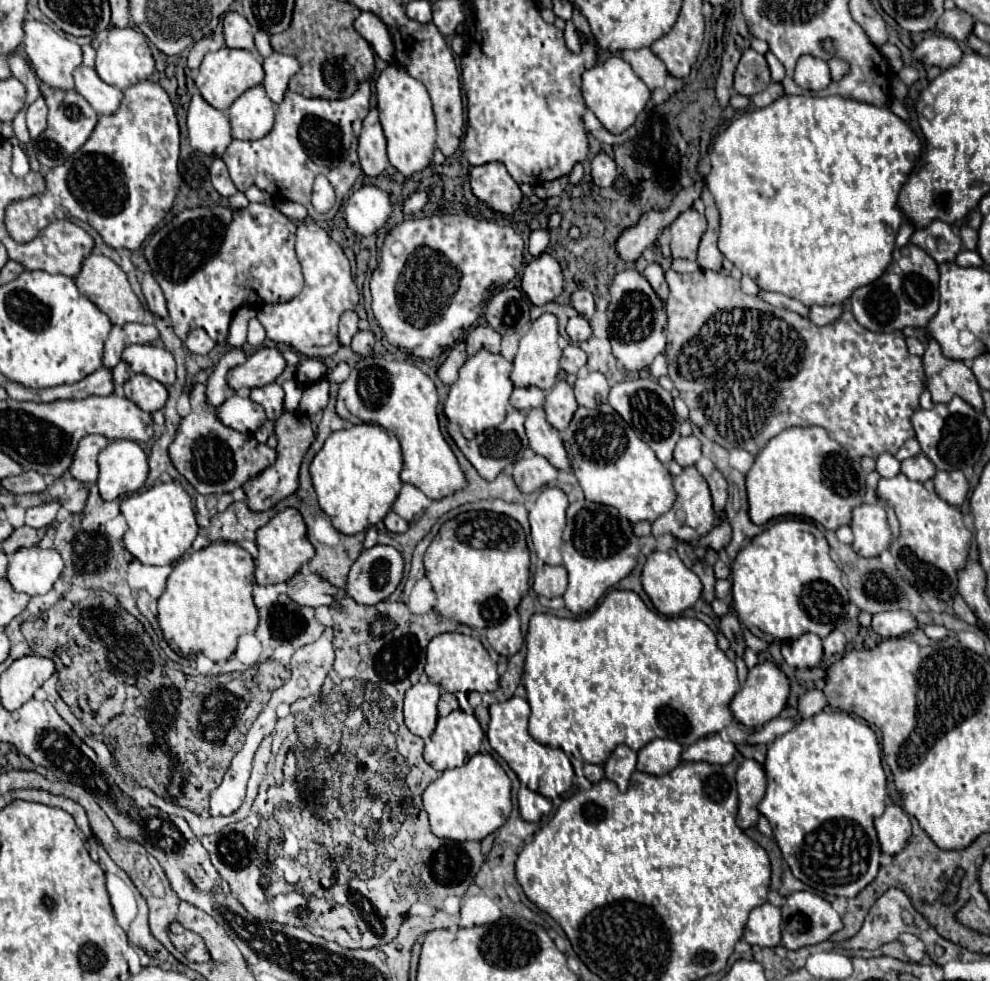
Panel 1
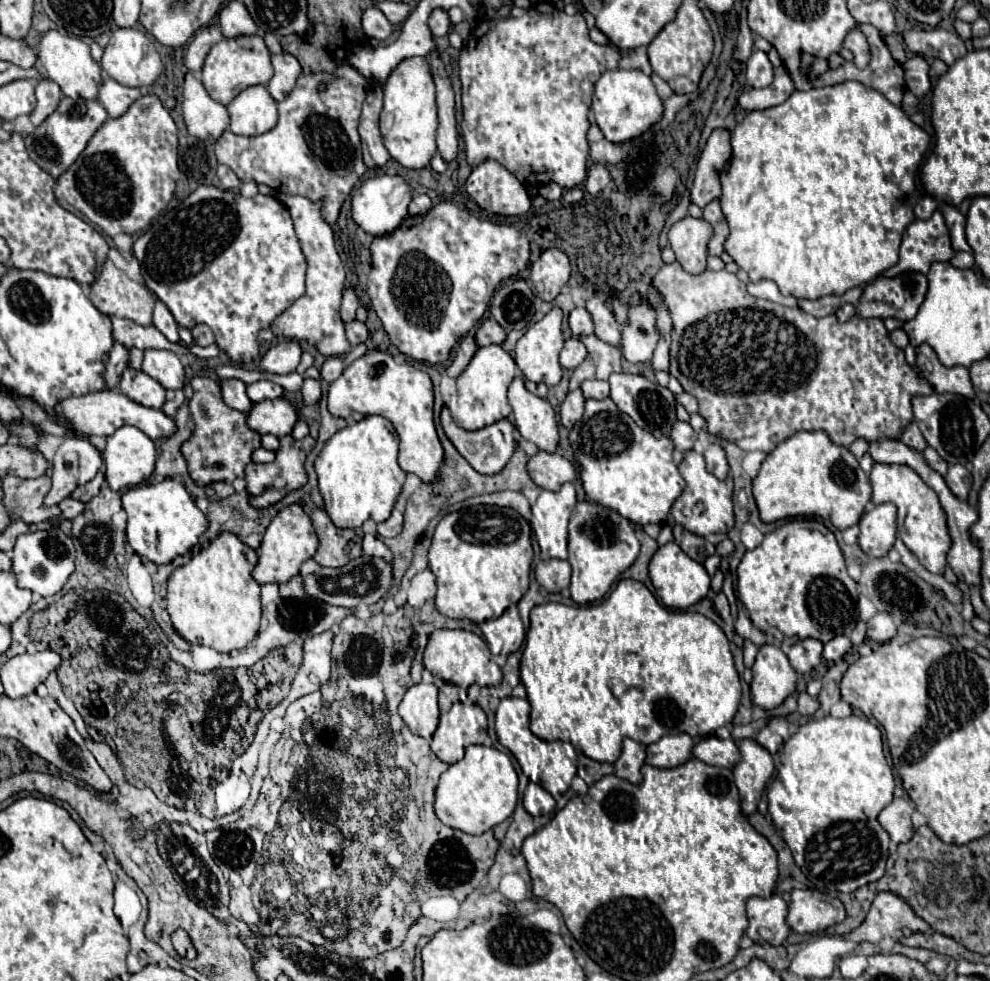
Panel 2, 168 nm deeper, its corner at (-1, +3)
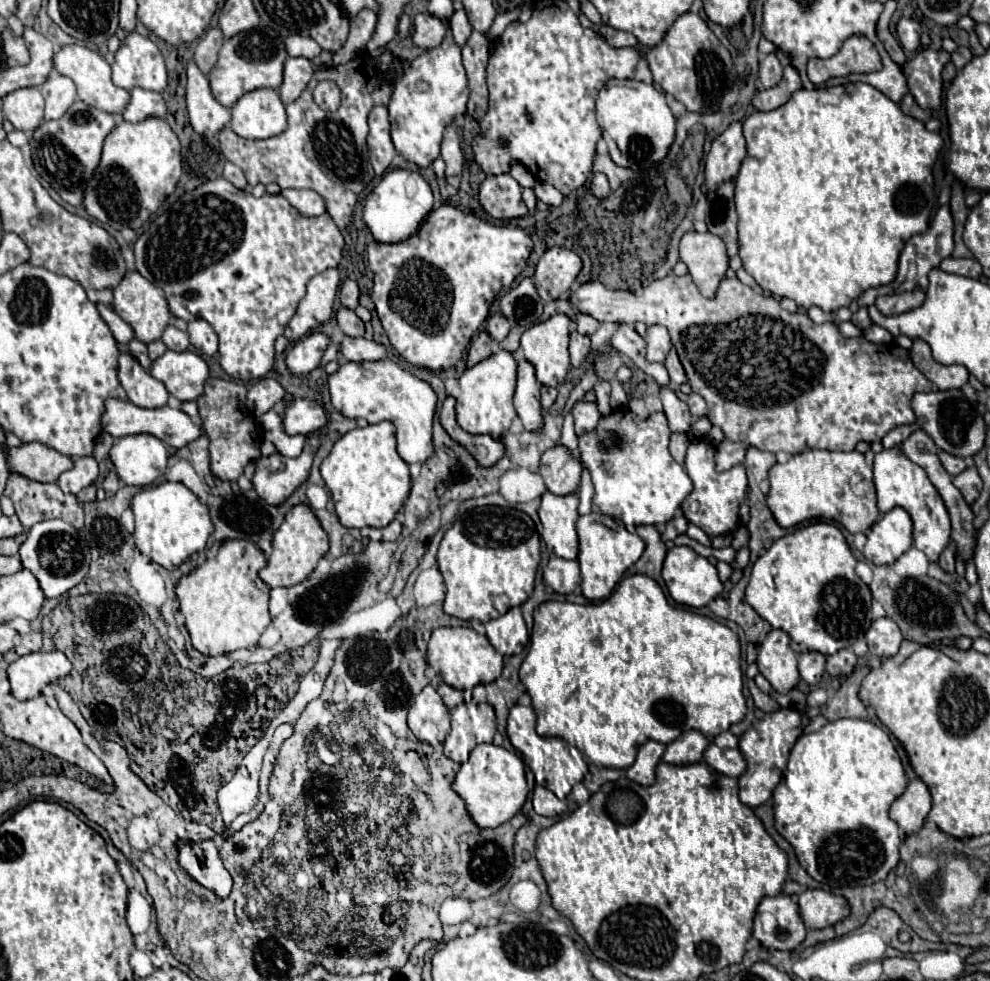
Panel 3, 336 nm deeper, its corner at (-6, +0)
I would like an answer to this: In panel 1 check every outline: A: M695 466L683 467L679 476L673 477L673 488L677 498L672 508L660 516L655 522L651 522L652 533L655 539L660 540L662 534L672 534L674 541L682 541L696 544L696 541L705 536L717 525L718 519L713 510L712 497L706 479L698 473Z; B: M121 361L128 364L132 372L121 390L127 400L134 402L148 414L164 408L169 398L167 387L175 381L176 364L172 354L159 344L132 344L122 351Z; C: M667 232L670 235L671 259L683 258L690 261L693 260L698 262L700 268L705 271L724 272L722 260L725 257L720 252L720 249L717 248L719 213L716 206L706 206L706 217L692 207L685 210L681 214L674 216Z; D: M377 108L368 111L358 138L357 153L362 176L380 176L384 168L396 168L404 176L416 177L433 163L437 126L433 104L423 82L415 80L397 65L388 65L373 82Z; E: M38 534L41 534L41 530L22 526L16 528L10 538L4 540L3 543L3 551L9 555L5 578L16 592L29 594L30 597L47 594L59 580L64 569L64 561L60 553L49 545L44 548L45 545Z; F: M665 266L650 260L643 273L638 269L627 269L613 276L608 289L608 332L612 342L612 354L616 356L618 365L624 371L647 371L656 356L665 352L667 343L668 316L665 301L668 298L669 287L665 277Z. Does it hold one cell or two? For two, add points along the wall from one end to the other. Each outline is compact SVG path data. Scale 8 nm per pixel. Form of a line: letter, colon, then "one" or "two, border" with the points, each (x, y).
A: one
B: two, border (132, 373), (145, 373), (157, 379), (166, 387)
C: two, border (706, 217), (706, 227), (696, 248), (696, 261)
D: two, border (377, 108), (378, 119), (385, 135), (386, 154), (390, 167)
E: two, border (42, 544), (22, 547), (9, 555)
F: two, border (643, 273), (653, 290), (664, 301)

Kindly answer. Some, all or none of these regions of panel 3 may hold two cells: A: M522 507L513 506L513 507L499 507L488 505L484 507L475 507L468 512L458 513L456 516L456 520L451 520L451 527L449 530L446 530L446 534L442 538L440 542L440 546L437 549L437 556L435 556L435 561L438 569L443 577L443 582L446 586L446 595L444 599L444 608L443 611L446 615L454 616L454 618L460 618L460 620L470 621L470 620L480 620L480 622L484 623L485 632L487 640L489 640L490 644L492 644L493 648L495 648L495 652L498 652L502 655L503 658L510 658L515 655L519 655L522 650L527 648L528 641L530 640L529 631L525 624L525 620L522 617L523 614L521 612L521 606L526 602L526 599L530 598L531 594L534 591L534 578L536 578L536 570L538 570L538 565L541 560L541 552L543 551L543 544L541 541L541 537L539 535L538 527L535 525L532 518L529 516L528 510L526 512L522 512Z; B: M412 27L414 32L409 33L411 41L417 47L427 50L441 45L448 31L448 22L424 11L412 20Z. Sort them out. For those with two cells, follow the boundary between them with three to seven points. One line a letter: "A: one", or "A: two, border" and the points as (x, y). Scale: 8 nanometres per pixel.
A: two, border (520, 607), (510, 607), (503, 614), (484, 623)
B: one

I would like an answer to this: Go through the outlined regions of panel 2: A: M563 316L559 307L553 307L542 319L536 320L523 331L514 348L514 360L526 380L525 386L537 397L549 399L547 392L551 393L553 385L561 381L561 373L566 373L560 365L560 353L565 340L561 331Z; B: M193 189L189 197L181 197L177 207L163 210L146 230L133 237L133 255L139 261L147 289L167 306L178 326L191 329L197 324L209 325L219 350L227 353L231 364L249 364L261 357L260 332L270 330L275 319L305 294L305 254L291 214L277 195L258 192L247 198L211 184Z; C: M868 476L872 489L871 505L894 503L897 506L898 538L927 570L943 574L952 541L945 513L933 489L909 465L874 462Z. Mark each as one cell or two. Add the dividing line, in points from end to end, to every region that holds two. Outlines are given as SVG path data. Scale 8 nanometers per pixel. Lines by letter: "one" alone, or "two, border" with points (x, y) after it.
A: two, border (526, 380), (543, 381), (551, 389)
B: one
C: one

